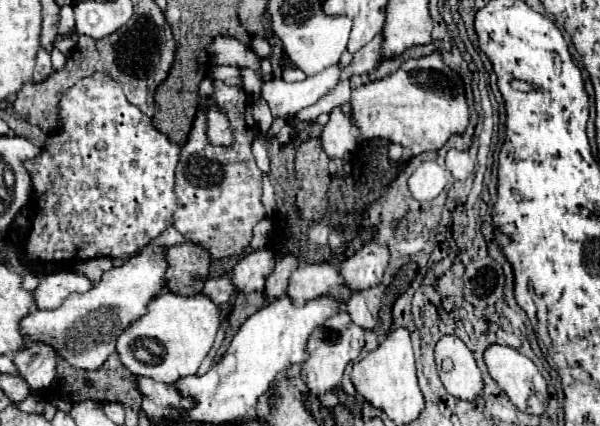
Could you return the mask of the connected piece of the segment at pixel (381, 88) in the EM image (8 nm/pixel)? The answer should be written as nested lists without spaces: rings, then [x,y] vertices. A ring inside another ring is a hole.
[[[438,54],[434,56],[424,56],[424,58],[410,58],[406,62],[402,62],[402,66],[376,82],[368,82],[364,86],[360,86],[358,90],[352,90],[350,96],[350,118],[354,120],[354,126],[358,128],[358,134],[366,140],[370,138],[386,138],[394,144],[404,146],[406,150],[410,150],[412,154],[420,154],[420,152],[428,152],[428,150],[438,150],[446,144],[446,140],[454,134],[462,134],[468,126],[468,106],[466,106],[466,98],[464,98],[464,84],[462,78],[452,72],[450,68],[446,68],[446,64],[442,64],[442,58]]]

